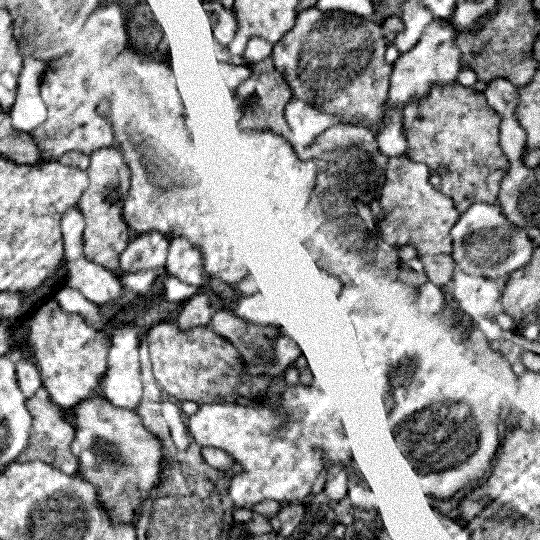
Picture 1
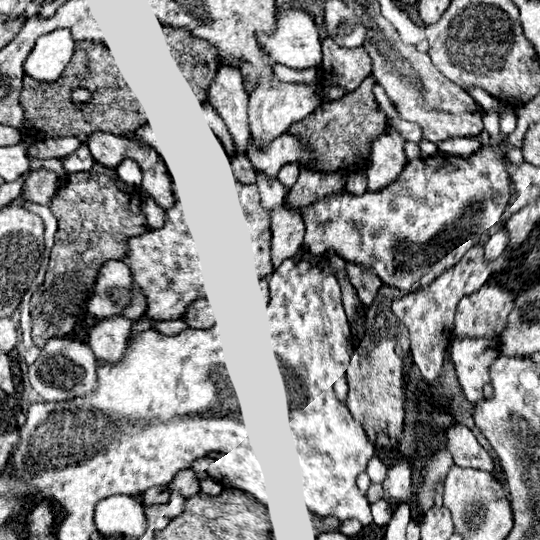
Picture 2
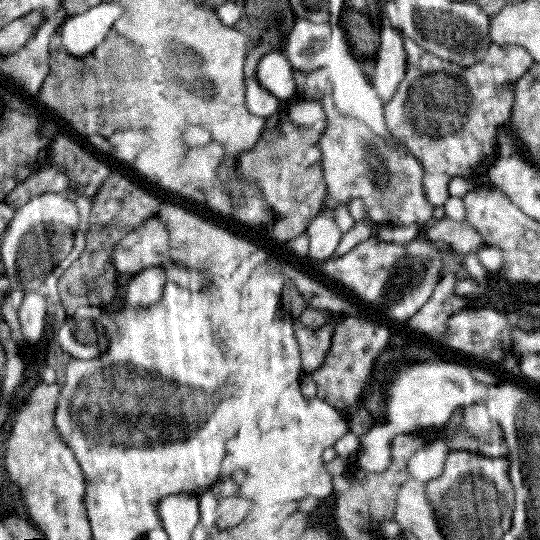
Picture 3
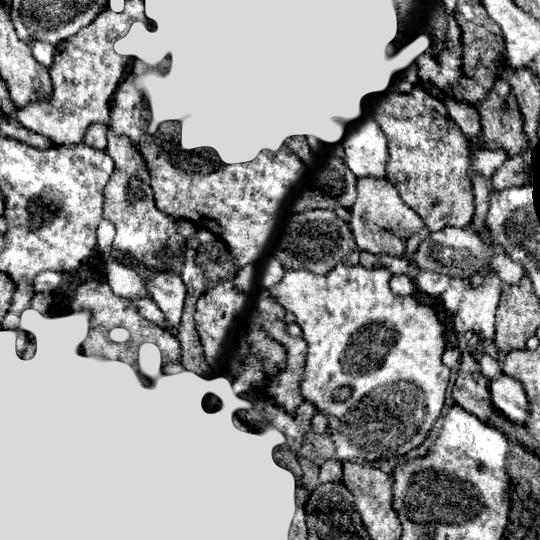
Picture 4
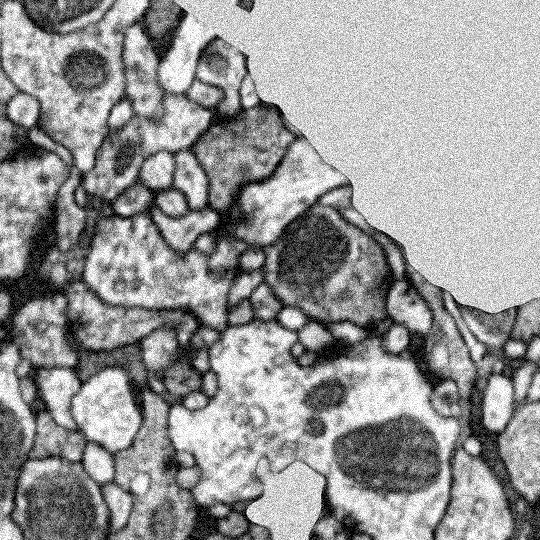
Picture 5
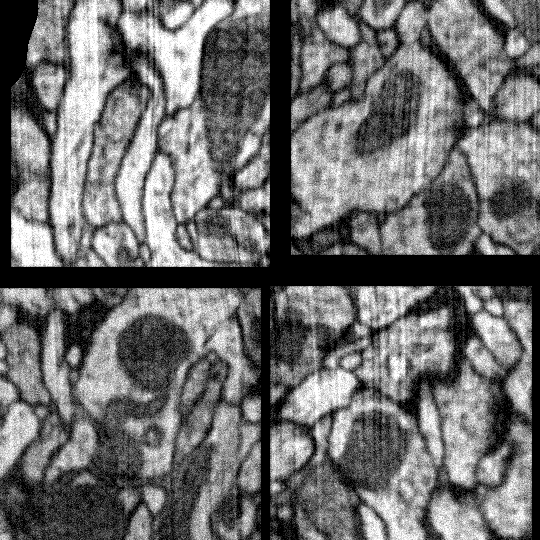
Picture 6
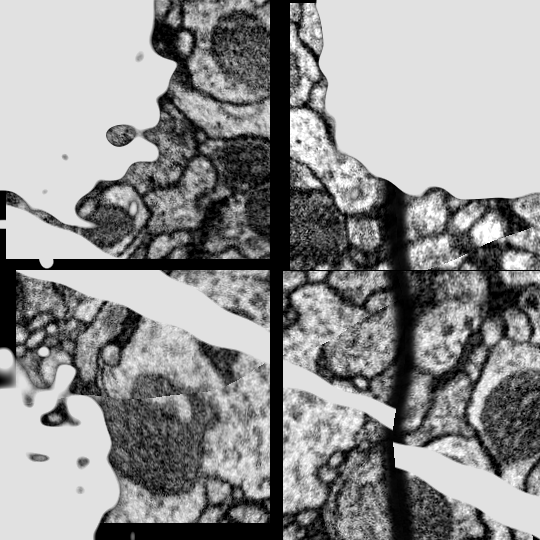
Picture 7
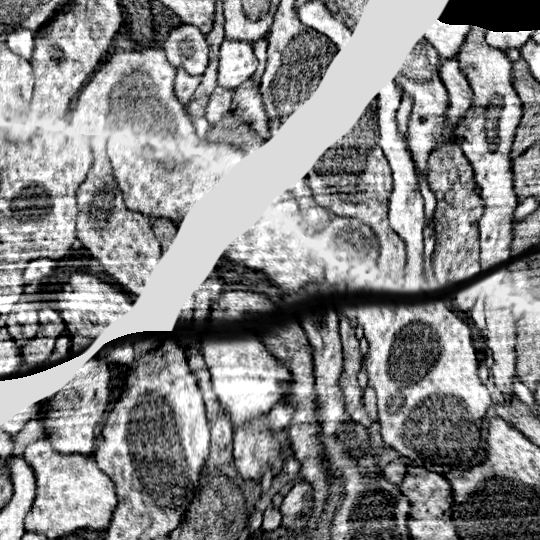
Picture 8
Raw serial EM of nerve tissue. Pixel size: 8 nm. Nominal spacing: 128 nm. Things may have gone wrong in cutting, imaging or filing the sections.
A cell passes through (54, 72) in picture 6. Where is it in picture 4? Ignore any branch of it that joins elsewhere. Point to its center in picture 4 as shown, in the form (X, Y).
(503, 126)

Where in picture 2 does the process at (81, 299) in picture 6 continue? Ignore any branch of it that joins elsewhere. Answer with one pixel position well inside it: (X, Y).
(114, 297)

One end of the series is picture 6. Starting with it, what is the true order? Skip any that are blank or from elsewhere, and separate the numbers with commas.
6, 8, 4, 1, 7, 5, 3, 2

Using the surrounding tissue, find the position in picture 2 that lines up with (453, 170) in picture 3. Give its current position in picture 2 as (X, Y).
(499, 100)

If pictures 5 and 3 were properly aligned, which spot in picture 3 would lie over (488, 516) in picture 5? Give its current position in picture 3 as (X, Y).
(29, 458)

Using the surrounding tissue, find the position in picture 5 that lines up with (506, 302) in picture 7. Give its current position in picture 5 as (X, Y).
(1, 334)

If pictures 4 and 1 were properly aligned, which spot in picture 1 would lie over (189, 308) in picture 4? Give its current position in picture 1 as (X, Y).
(146, 329)

